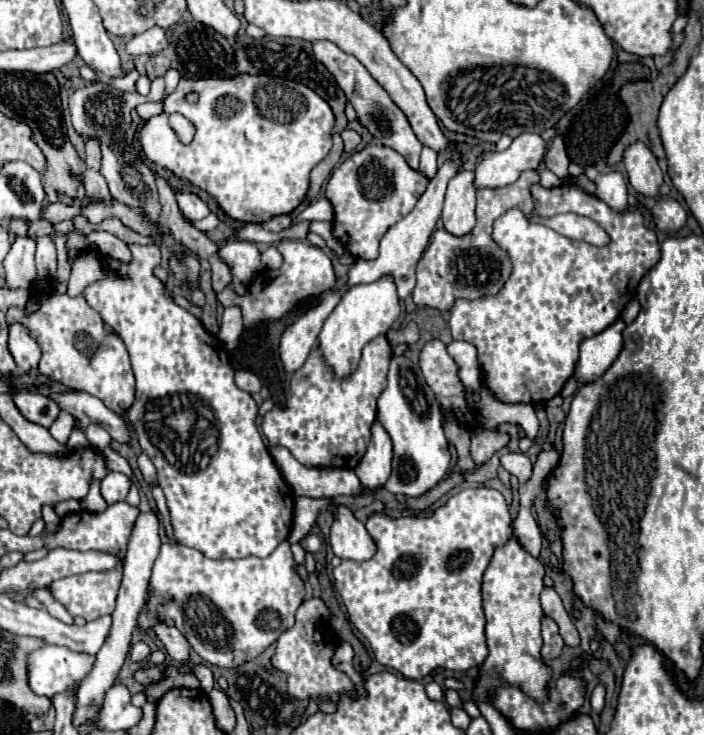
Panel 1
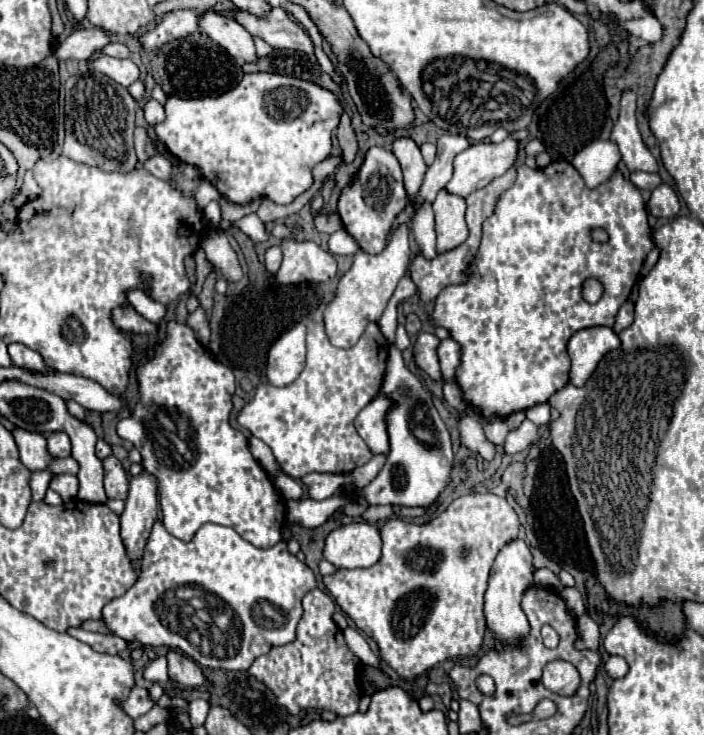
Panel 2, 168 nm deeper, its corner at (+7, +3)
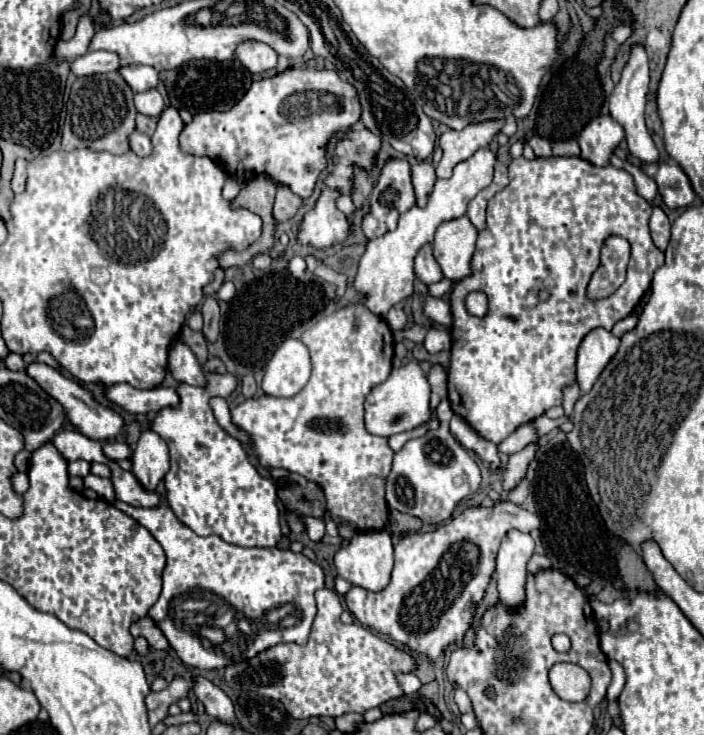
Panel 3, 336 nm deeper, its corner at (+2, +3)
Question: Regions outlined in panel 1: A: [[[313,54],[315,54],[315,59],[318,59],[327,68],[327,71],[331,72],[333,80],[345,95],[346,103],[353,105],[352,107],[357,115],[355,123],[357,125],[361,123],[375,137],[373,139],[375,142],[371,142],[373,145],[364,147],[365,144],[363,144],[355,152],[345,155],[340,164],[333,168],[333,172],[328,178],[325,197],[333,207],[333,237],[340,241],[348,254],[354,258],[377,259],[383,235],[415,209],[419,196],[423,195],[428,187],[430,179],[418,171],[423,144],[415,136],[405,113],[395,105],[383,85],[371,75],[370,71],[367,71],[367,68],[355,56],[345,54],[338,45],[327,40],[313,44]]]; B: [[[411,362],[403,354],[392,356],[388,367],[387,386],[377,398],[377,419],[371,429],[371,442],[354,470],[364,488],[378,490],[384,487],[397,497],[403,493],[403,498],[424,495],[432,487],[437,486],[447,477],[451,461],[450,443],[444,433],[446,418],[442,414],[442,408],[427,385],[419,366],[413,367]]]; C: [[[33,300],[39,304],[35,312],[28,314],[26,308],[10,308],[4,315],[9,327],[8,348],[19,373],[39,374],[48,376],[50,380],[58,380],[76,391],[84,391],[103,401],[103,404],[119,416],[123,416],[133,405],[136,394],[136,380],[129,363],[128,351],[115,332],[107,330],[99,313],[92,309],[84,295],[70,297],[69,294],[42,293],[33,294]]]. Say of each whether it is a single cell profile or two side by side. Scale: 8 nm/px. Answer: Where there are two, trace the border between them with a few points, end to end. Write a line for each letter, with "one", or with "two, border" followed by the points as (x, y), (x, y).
A: two, border (374, 142), (394, 148), (410, 166), (417, 170)
B: two, border (376, 419), (391, 439), (392, 446), (391, 471), (382, 486)
C: two, border (10, 324), (14, 321), (20, 322), (38, 345), (41, 356), (38, 360), (37, 370)

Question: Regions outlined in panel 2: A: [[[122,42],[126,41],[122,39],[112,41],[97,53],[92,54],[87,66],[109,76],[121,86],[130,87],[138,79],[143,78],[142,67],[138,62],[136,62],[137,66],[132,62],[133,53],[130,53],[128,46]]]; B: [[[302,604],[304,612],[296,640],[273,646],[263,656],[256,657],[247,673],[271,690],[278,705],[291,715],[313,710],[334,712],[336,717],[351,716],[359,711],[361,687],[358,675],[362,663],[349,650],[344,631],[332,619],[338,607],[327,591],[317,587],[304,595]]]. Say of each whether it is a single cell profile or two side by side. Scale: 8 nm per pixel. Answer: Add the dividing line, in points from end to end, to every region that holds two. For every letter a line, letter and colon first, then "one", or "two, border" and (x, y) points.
A: two, border (101, 50), (102, 53), (113, 57), (131, 57)
B: one

